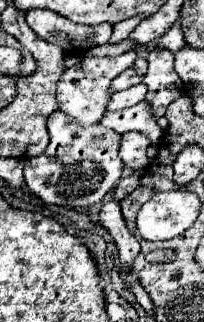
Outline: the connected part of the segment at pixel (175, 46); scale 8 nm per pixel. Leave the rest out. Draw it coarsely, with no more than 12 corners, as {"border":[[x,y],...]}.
{"border":[[181,26],[159,38],[159,46],[179,52],[185,46]]}

